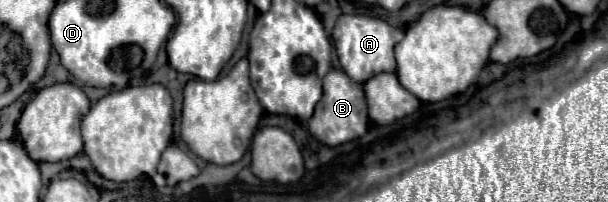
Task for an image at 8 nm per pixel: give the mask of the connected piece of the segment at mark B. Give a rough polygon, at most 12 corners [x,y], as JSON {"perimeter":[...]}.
{"perimeter":[[342,70],[324,76],[308,130],[326,146],[364,136],[362,86]]}

